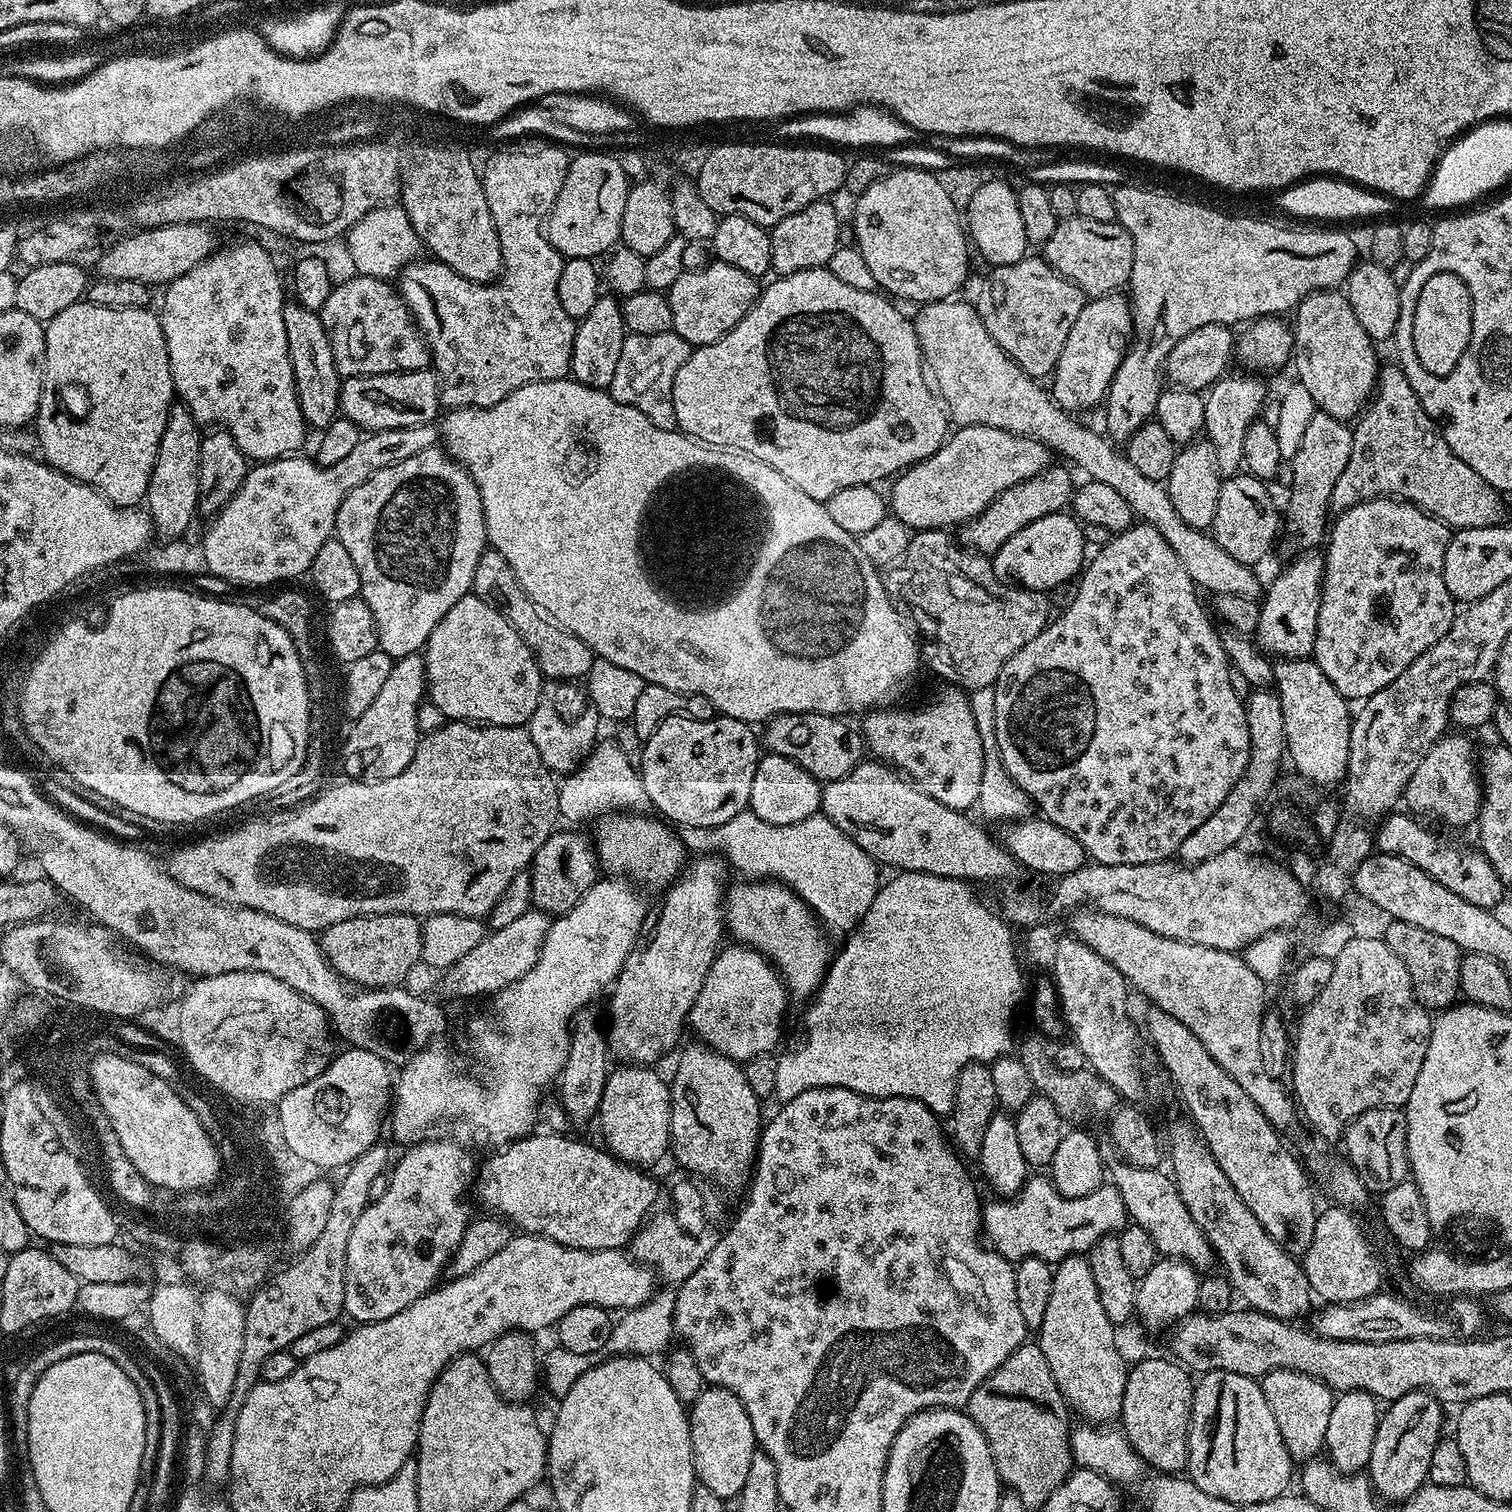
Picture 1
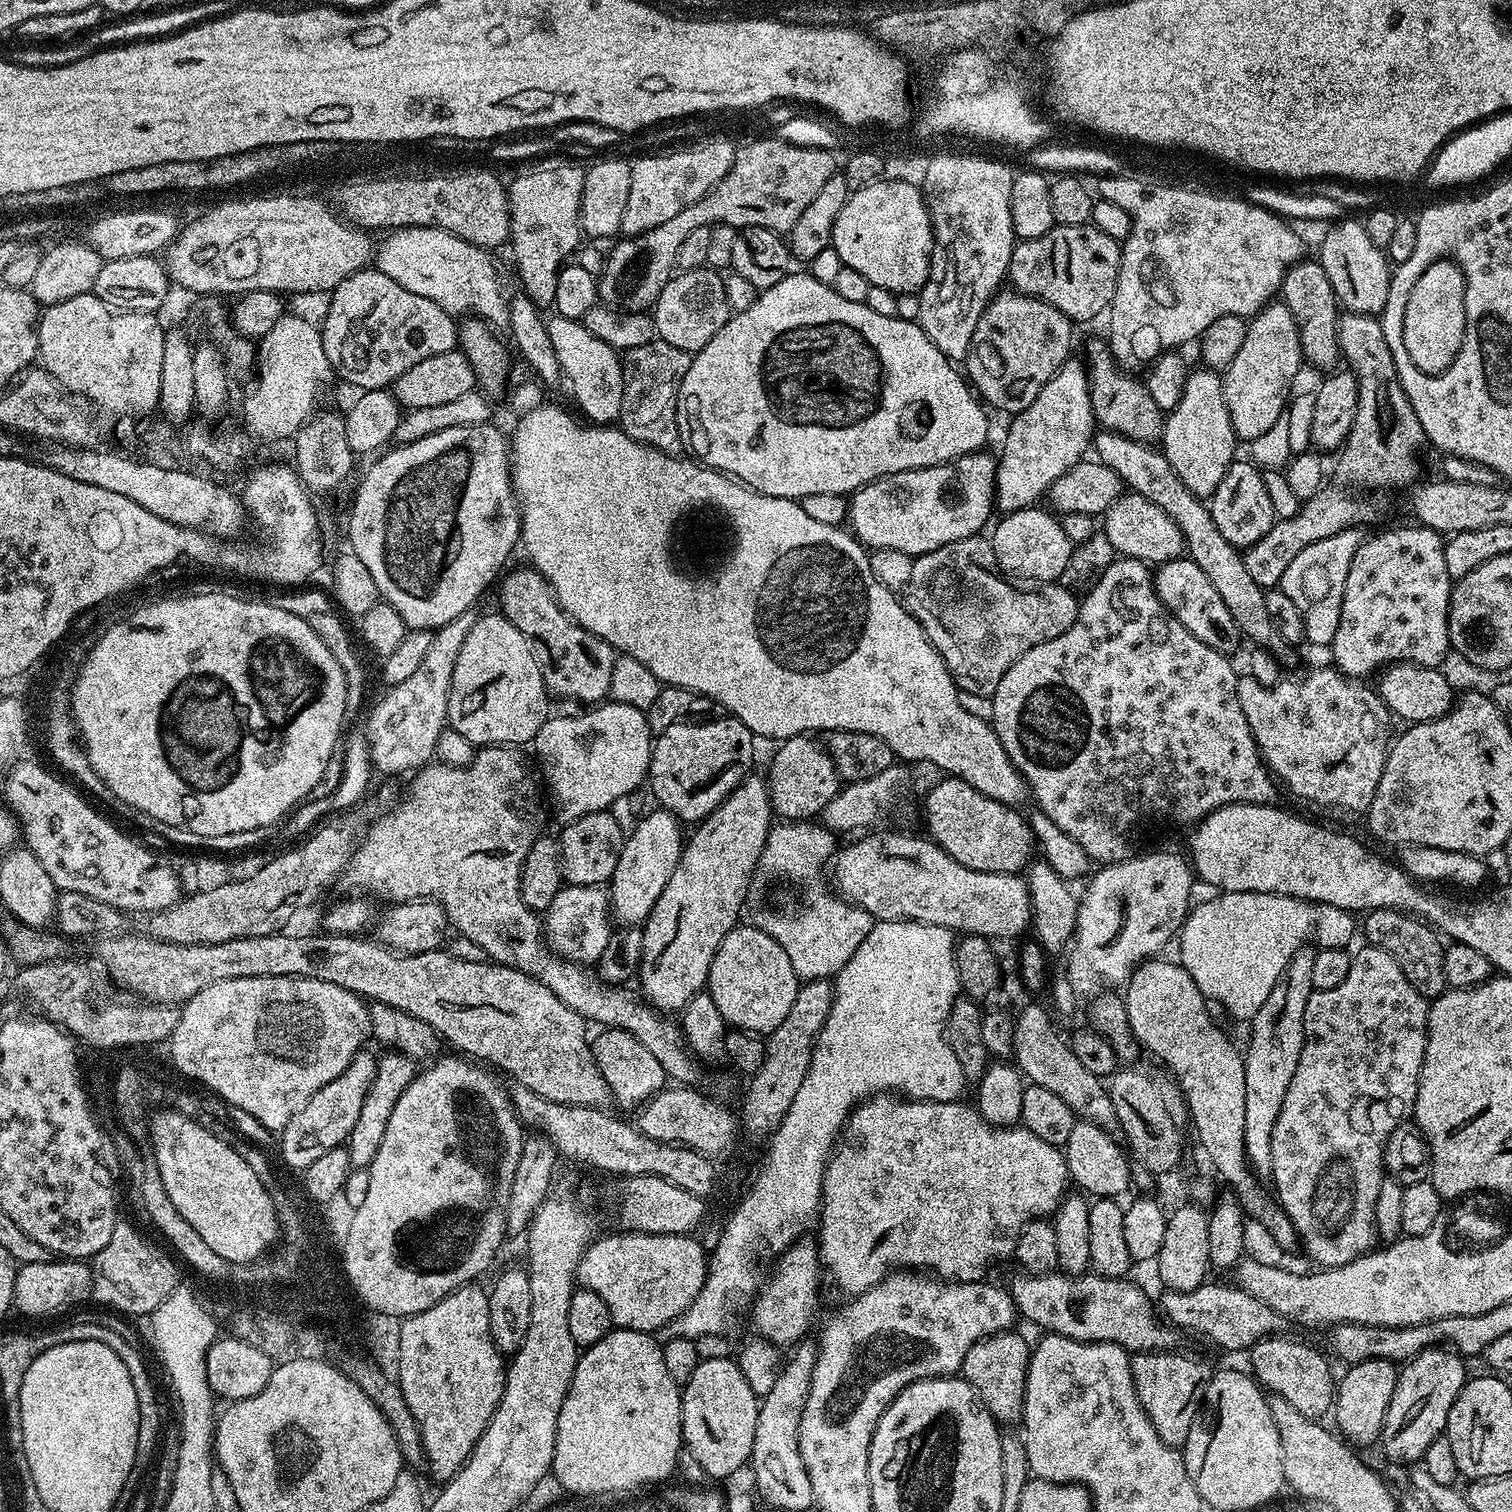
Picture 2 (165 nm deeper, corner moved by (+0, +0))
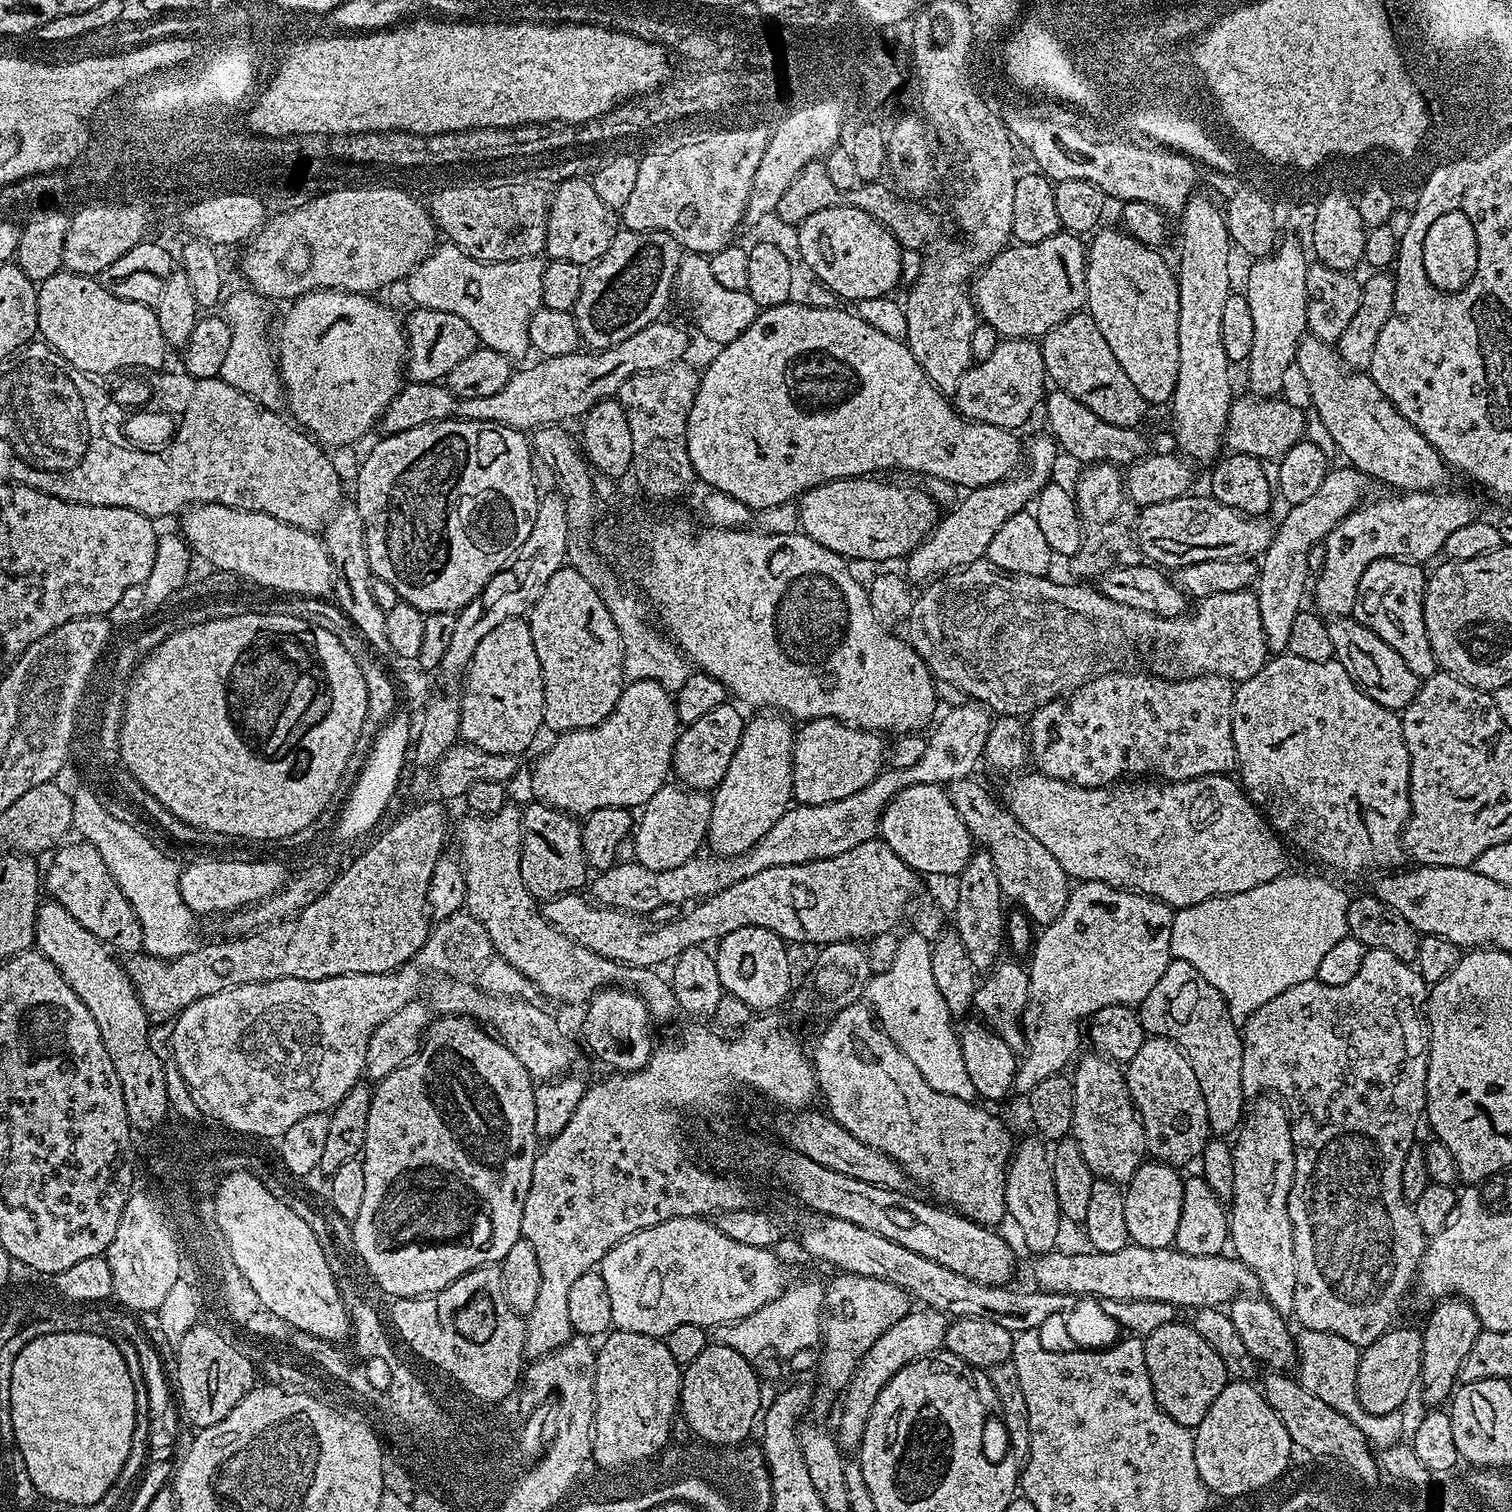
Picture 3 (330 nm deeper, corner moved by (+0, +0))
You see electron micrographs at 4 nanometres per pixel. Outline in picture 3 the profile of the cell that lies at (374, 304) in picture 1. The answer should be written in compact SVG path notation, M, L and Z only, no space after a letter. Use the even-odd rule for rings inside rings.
M419 306L411 309L413 312L406 316L406 335L408 338L408 355L406 357L406 376L413 384L435 384L443 381L465 358L470 358L478 347L474 330L470 330L470 322L466 322L458 314L446 314L446 310L430 310Z

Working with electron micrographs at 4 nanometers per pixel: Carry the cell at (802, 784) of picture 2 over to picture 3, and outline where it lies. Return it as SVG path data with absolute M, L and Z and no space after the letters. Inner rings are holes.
M834 718L805 720L795 729L796 741L792 747L792 795L797 805L810 807L836 803L869 786L886 764L885 737L878 732L867 732L864 728L853 728Z

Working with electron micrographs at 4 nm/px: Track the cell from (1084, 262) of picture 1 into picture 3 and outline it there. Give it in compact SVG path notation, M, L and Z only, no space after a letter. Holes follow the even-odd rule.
M1067 230L1033 244L1013 243L980 269L974 280L974 303L979 319L1004 338L1043 338L1058 322L1088 303L1086 244Z

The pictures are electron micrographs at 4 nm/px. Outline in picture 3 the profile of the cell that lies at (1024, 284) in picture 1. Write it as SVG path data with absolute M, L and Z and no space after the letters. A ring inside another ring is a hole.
M1004 338L1001 344L985 360L977 359L971 368L962 374L959 386L954 393L954 407L967 420L977 420L983 424L993 424L999 428L1020 430L1032 416L1036 407L1041 407L1046 396L1046 373L1040 345L1032 338Z

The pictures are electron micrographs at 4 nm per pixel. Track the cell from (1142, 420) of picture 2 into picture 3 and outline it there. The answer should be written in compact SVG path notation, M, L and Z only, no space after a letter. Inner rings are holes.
M1087 311L1075 312L1070 318L1058 322L1039 341L1040 353L1044 359L1044 370L1049 381L1052 380L1057 389L1068 392L1082 406L1094 410L1102 422L1114 422L1114 426L1135 428L1143 425L1144 415L1150 412L1150 406L1138 394L1134 382L1126 370L1114 358L1114 350L1102 338L1102 330L1098 330L1098 322L1089 316Z

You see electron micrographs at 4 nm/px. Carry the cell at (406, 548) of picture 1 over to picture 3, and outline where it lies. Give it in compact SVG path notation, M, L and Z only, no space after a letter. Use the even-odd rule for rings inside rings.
M449 418L440 420L436 424L414 426L414 430L393 432L383 438L385 440L378 441L369 450L368 457L360 464L360 473L356 476L356 497L354 497L358 514L362 514L364 545L372 575L382 582L390 582L390 586L394 586L394 590L400 595L401 601L414 606L419 612L457 613L482 591L495 572L499 572L515 557L522 542L526 542L527 536L530 535L530 526L534 526L540 496L538 491L536 492L536 480L532 477L534 453L530 447L529 437L521 429L502 426L498 422Z

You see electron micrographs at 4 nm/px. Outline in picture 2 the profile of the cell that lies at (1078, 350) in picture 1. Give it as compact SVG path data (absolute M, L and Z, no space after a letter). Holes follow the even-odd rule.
M1076 358L1065 360L1050 382L1038 390L1034 402L1026 410L1015 413L1011 420L1008 437L998 451L996 462L994 504L1004 514L1033 507L1054 481L1085 459L1084 451L1087 448L1089 451L1097 427L1085 365L1081 361L1079 364Z

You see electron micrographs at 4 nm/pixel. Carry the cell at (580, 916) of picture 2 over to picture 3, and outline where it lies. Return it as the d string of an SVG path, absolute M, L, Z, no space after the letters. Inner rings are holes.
M979 702L964 703L968 704L960 704L957 708L950 709L944 717L939 717L940 725L938 720L931 729L933 732L932 736L927 737L926 751L919 762L914 762L914 766L883 769L869 786L864 786L862 790L836 803L816 807L789 807L782 818L748 852L740 852L734 856L700 854L688 859L681 866L662 871L652 871L635 860L618 862L597 875L599 877L592 886L592 892L590 891L591 897L605 907L614 907L640 916L644 913L644 916L648 916L659 906L683 905L713 896L714 893L728 889L735 882L750 878L761 870L825 860L836 857L864 841L875 839L885 806L902 789L918 784L947 786L958 778L977 771L976 763L981 763L994 716Z

